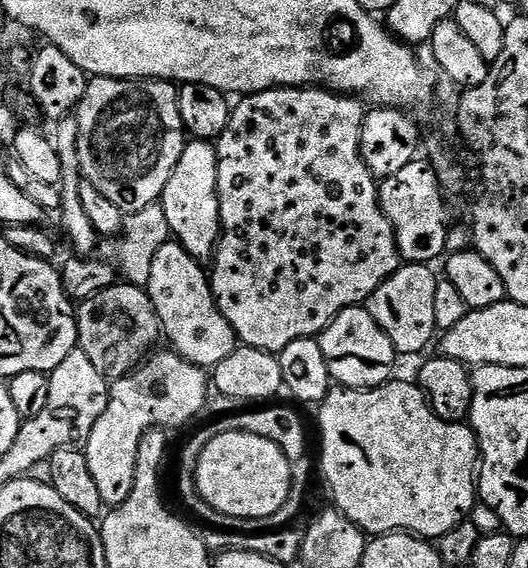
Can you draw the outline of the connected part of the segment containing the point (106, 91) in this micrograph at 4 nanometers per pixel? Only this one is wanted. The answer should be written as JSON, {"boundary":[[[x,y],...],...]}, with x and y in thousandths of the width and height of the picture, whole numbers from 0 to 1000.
{"boundary":[[[176,137],[167,148],[148,194],[148,278],[153,305],[216,361],[235,373],[267,371],[297,356],[322,319],[322,305],[345,276],[352,232],[337,199],[337,153],[324,143],[252,143],[248,139]]]}

